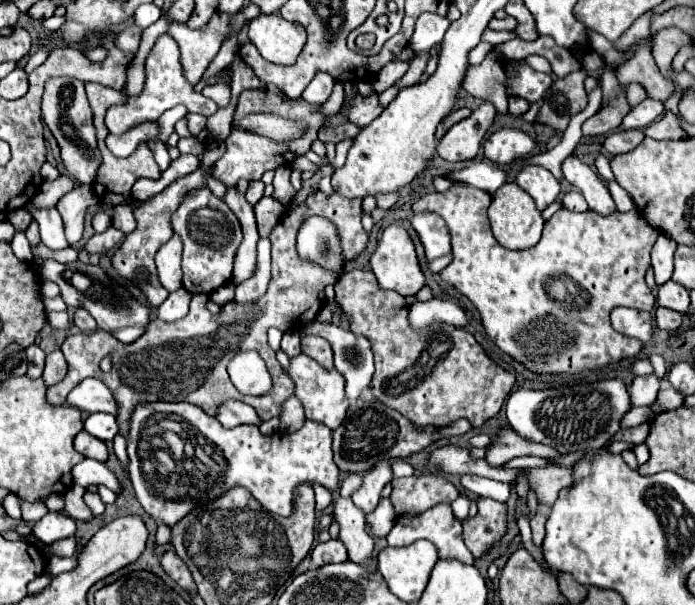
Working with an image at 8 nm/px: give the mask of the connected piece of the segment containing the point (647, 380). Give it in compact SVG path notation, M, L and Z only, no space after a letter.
M654 374L634 378L634 382L630 386L632 406L650 406L656 400L658 388L660 388L660 380Z

